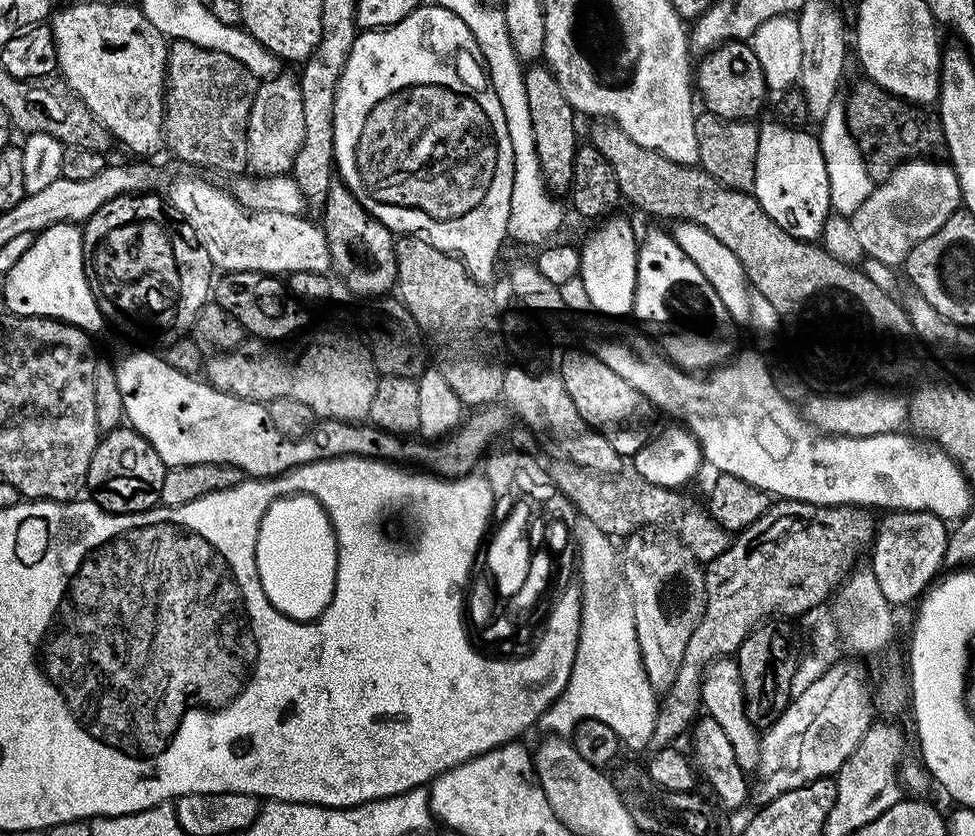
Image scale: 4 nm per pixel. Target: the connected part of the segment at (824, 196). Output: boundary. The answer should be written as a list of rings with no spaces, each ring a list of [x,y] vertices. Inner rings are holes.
[[[774,118],[759,125],[752,195],[763,212],[784,232],[799,240],[814,242],[823,235],[826,218],[832,212],[832,199],[819,137],[809,132],[792,128]]]

